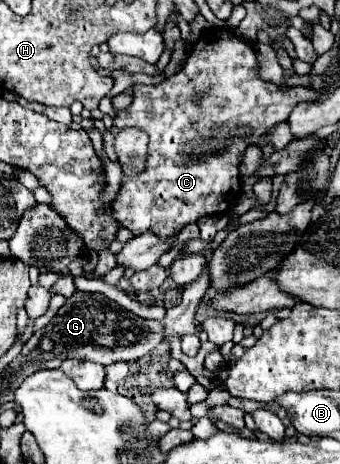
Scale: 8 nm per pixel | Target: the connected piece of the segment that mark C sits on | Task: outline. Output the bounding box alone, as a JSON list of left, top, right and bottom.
[102,30,320,240]

